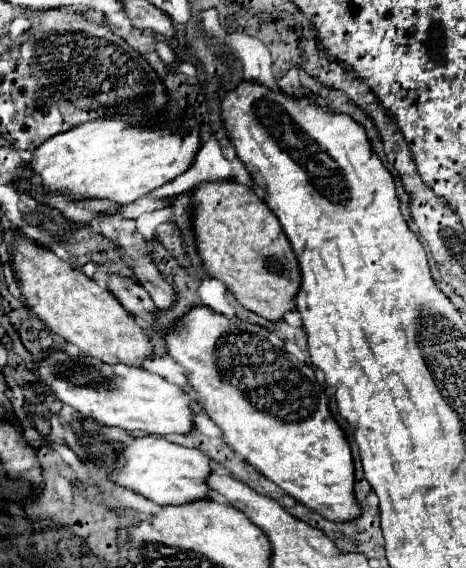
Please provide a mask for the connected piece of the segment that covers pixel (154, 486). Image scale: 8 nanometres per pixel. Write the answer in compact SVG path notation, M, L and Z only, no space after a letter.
M140 436L134 438L132 444L124 446L120 452L124 464L122 468L116 468L110 472L110 478L128 490L134 490L148 500L168 506L168 504L190 504L196 500L206 500L210 496L208 476L212 474L212 460L202 454L196 448L184 448L178 444L168 442L166 438L154 438L154 436Z

